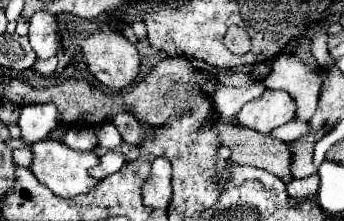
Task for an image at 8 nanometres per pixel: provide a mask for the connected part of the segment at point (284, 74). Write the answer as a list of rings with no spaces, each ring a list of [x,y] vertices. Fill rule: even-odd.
[[[283,53],[273,61],[271,73],[263,79],[263,83],[267,89],[287,91],[297,103],[295,119],[309,121],[317,109],[323,77],[325,71],[313,71],[295,55]]]

